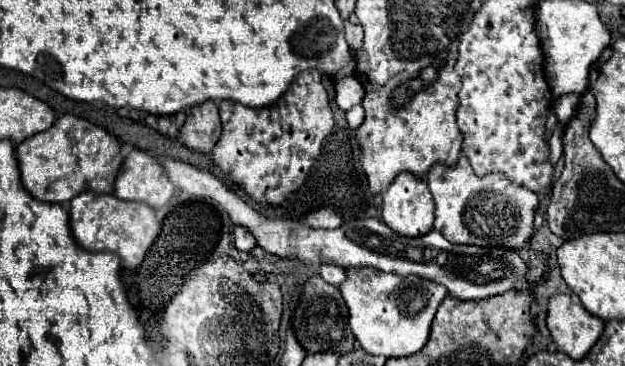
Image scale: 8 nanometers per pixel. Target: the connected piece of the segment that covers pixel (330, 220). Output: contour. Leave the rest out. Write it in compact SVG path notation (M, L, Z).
M332 208L314 210L314 212L306 214L304 220L312 228L326 228L326 230L334 230L334 228L338 228L342 224L342 218Z

